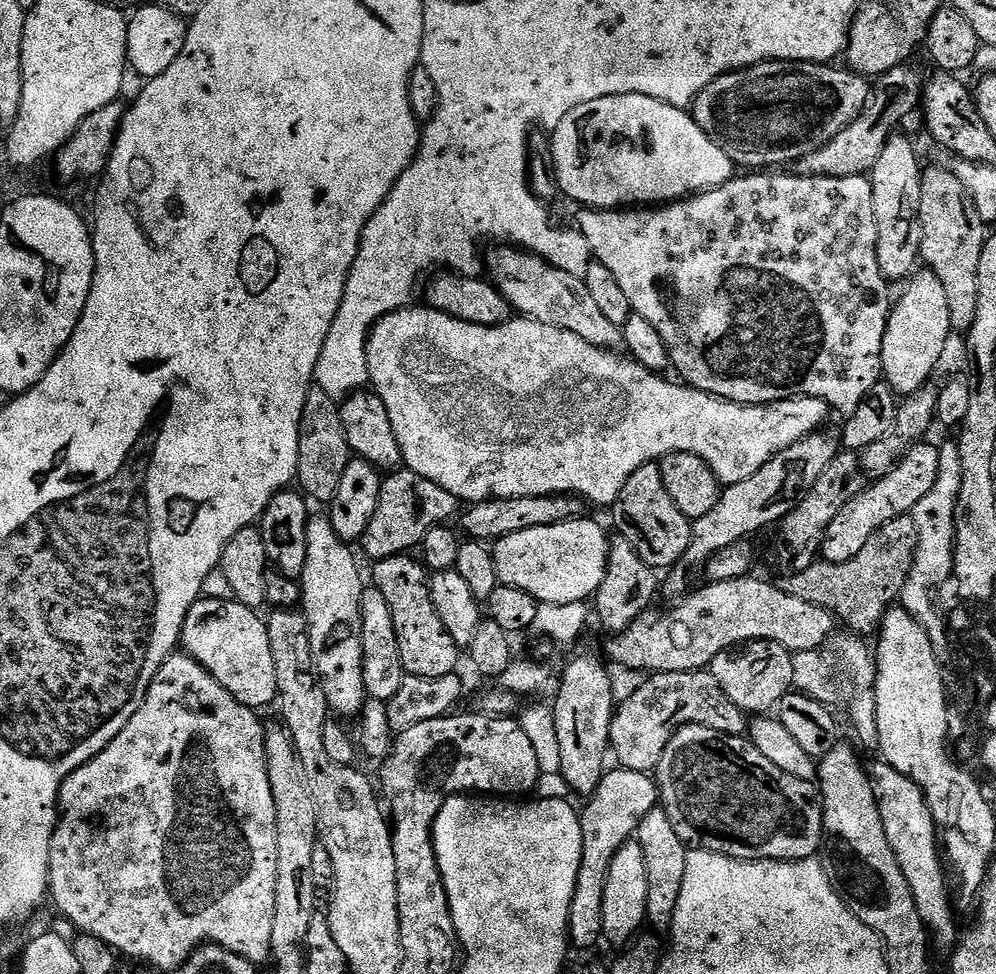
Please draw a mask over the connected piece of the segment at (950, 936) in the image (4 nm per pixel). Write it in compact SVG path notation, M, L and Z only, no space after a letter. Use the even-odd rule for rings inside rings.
M877 762L871 765L870 779L878 810L882 814L882 828L886 830L886 842L906 874L906 882L914 894L918 914L924 927L928 929L931 939L940 948L955 949L958 943L956 916L952 913L954 896L948 893L948 876L945 861L942 859L942 845L938 839L938 829L928 809L924 792L910 778L898 774L894 766ZM944 868L945 872L944 873ZM948 875L948 876L947 876Z

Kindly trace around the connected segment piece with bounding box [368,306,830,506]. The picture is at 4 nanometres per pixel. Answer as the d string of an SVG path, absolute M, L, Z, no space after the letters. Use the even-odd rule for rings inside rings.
M416 307L399 308L396 312L383 316L372 327L368 338L368 379L376 395L382 398L386 414L390 414L394 438L401 448L403 467L414 470L414 474L422 474L422 478L430 478L430 482L442 486L442 490L450 490L450 494L454 494L460 502L569 495L578 496L589 505L611 506L615 504L618 494L622 494L622 486L626 486L626 478L630 478L634 470L659 461L660 457L669 456L671 452L689 452L702 458L708 463L710 470L714 470L721 485L746 482L746 478L750 478L750 474L758 474L758 470L762 470L762 466L766 466L766 462L770 462L774 454L794 446L794 442L806 438L810 433L823 429L824 419L830 415L825 400L809 396L775 400L772 404L736 404L733 400L722 400L680 382L671 384L664 380L668 378L646 370L631 358L616 356L620 354L594 346L586 342L586 338L578 338L578 334L570 330L562 330L558 326L543 324L531 318L513 318L498 326L474 326L474 322L450 318L450 314L439 312L437 308Z

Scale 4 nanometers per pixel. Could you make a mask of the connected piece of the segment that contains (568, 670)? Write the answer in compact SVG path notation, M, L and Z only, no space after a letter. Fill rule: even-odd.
M576 656L565 666L560 676L560 689L552 704L562 757L559 779L565 780L581 798L590 797L598 790L606 771L604 759L610 756L608 739L614 711L612 680L604 669L605 661L597 656Z

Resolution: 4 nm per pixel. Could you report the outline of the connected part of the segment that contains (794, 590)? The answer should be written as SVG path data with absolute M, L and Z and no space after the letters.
M911 515L895 516L868 539L850 562L817 559L815 564L806 566L806 570L782 577L778 587L794 598L802 598L802 602L814 602L814 606L830 610L849 633L868 638L871 632L872 635L879 633L884 615L901 599L917 547L917 527Z

